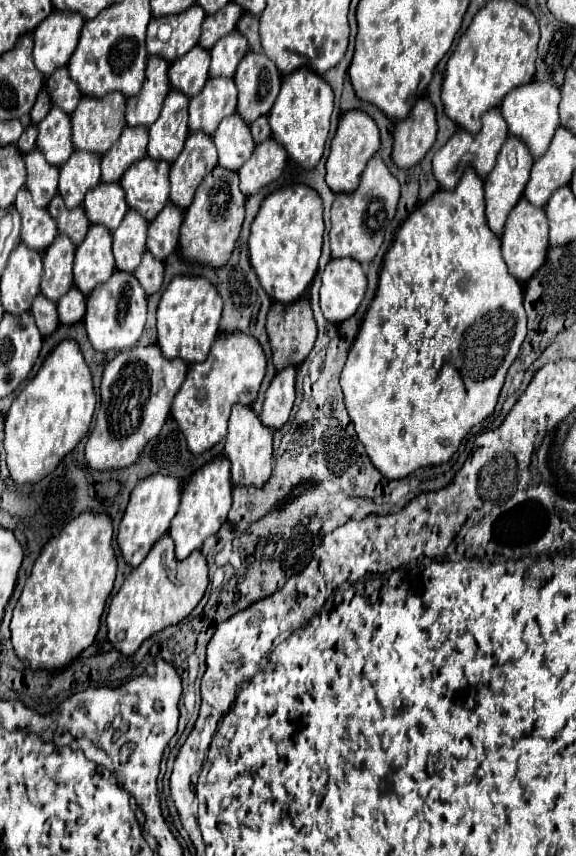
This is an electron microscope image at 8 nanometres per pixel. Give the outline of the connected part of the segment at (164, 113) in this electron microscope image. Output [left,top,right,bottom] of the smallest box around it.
[147,89,189,163]

